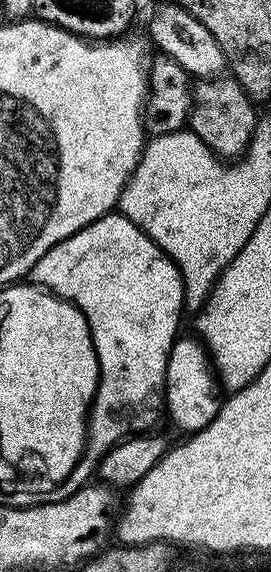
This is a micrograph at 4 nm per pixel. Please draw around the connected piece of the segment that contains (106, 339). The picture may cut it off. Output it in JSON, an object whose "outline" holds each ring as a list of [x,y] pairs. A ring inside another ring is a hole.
{"outline":[[[111,213],[52,245],[36,261],[29,278],[79,307],[92,333],[98,358],[98,392],[90,404],[86,450],[69,477],[71,484],[86,485],[105,454],[127,434],[122,414],[133,407],[154,407],[163,402],[169,353],[180,335],[178,322],[184,316],[182,275],[127,215]]]}

